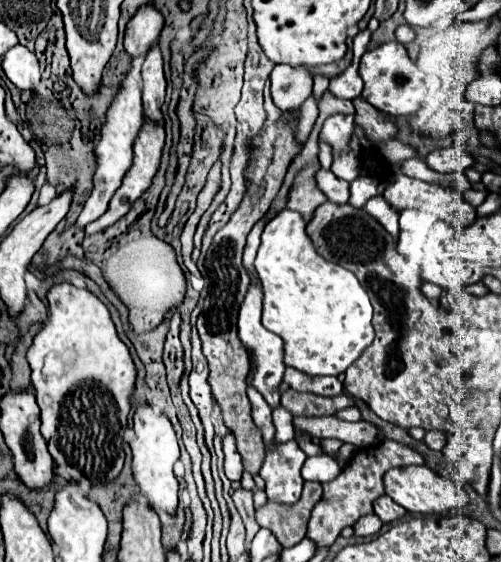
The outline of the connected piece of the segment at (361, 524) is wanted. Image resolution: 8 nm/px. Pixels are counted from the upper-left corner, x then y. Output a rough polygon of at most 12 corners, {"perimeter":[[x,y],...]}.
{"perimeter":[[376,514],[356,522],[356,536],[372,536],[382,528]]}

